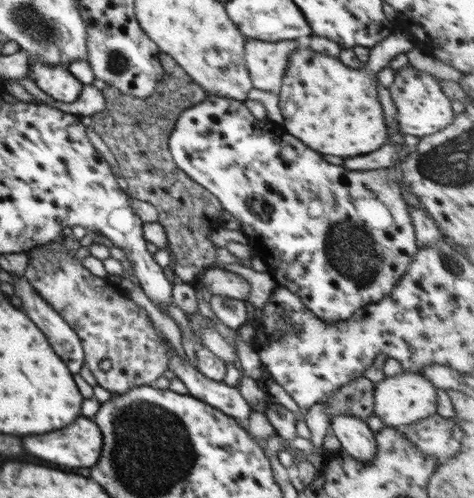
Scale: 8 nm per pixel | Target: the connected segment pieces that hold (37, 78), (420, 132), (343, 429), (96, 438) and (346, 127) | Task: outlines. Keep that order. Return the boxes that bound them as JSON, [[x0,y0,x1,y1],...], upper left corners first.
[[28,61,83,102],[389,65,458,142],[331,413,378,463],[24,418,103,468],[279,30,414,158]]

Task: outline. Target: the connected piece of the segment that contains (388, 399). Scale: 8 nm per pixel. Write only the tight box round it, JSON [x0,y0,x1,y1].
[374,371,446,429]

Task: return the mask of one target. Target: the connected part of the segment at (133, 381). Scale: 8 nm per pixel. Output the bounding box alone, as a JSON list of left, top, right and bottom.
[24,239,169,395]

